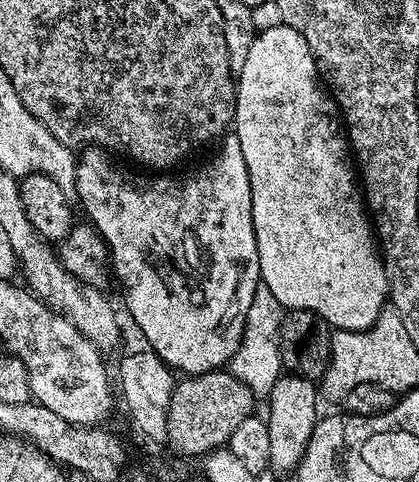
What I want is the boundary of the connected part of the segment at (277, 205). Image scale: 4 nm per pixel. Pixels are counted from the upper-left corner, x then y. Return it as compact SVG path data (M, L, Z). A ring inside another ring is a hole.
M278 24L269 29L261 29L256 34L254 43L250 43L250 55L246 55L246 63L238 71L236 81L236 120L234 135L238 143L242 143L242 155L246 158L246 171L250 175L250 191L252 192L252 214L254 215L254 235L258 243L258 263L260 264L260 280L278 299L285 310L305 309L317 313L333 330L362 331L369 329L378 319L378 315L386 308L389 300L388 280L384 270L384 258L381 257L374 226L362 196L362 186L354 168L354 158L338 112L338 106L326 92L322 78L316 71L316 61L310 51L310 43L294 27Z

